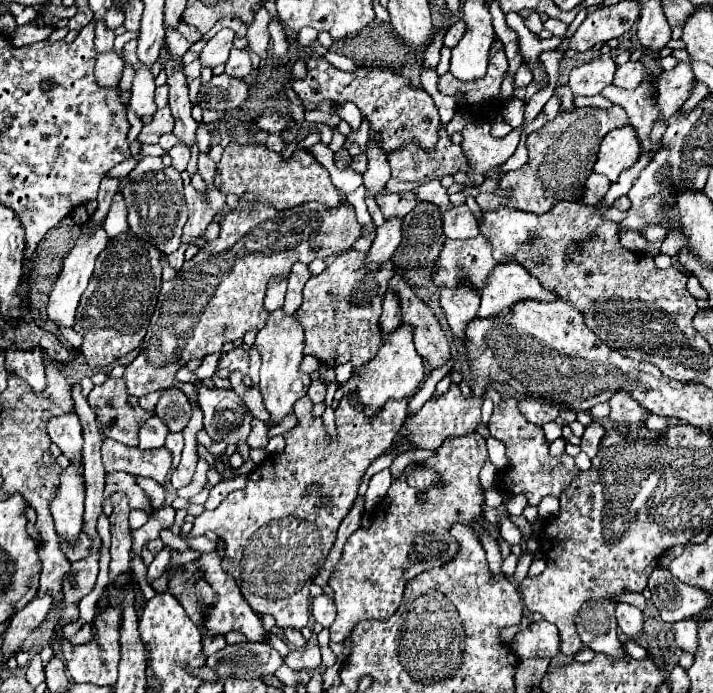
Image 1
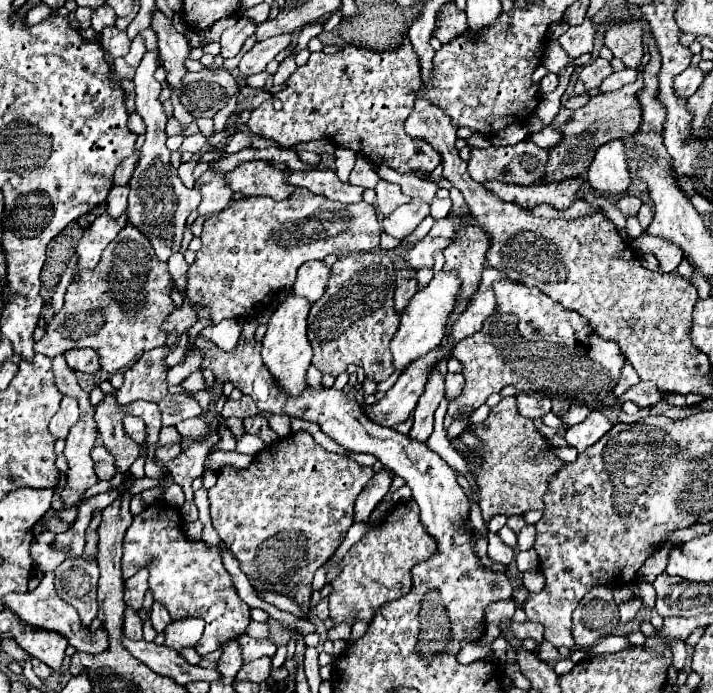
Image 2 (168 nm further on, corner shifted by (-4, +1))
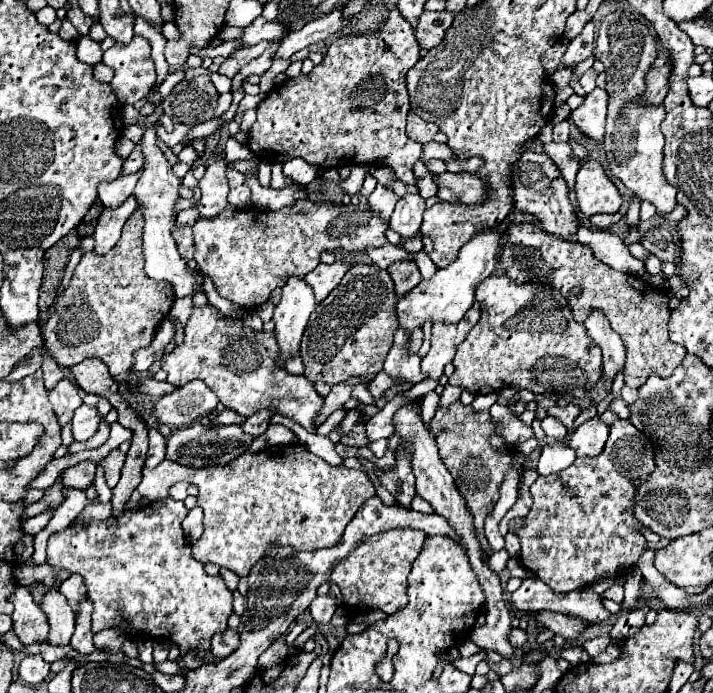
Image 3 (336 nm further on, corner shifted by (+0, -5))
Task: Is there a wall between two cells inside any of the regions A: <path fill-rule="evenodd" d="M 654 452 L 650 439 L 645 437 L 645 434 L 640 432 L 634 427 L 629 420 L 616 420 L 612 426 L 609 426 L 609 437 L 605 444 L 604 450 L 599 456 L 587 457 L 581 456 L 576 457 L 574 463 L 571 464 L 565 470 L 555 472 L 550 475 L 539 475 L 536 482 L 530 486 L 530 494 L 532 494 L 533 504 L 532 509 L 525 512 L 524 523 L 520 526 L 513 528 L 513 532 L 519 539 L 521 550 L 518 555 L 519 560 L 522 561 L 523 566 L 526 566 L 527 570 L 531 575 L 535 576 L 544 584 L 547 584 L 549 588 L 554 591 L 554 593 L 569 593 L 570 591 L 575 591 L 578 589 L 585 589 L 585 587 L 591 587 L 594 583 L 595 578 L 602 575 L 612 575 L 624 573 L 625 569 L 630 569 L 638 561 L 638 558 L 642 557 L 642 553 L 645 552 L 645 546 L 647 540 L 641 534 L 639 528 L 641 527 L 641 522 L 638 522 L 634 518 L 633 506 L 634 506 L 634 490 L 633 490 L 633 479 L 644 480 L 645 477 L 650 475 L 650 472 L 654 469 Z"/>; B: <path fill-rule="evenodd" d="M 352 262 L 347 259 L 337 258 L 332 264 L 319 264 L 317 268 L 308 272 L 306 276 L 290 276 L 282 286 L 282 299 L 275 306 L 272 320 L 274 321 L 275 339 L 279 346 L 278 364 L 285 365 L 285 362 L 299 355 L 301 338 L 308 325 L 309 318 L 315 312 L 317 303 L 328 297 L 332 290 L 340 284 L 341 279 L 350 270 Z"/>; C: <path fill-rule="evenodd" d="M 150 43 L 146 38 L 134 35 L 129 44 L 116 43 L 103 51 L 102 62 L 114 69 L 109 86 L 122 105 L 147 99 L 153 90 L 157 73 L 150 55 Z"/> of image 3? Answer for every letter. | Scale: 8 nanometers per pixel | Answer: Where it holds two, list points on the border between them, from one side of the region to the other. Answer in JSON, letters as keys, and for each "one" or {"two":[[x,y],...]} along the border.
{"A":"one","B":{"two":[[303,276],[311,289],[317,302]]},"C":"one"}

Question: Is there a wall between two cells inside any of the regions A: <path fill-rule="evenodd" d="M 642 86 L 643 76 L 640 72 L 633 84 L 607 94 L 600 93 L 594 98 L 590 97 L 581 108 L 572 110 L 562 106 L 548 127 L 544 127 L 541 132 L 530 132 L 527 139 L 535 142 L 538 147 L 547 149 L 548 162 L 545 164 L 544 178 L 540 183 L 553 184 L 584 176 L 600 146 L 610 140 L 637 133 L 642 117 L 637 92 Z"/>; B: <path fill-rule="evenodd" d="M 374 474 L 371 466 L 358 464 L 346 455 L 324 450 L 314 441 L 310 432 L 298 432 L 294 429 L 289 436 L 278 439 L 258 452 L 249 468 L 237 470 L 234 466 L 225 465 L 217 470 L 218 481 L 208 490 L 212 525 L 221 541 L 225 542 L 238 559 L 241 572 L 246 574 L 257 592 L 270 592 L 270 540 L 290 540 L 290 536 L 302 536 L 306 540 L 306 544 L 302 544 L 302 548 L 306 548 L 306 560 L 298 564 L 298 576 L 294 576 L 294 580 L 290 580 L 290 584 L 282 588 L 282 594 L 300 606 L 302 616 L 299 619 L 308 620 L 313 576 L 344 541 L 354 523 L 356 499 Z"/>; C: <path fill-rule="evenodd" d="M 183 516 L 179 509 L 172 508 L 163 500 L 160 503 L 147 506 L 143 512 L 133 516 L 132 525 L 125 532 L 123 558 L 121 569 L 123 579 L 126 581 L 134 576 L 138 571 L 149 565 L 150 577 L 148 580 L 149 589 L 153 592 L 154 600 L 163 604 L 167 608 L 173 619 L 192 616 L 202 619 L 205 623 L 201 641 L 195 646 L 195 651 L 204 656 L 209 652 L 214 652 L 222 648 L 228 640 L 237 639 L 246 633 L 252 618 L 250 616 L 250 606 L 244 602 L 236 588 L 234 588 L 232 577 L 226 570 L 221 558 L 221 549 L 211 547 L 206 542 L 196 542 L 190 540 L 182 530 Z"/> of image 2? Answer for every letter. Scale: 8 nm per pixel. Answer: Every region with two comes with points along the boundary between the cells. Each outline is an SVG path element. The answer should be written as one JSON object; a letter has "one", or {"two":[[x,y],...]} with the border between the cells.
{"A":{"two":[[549,126],[560,133],[560,138],[547,149]]},"B":"one","C":"one"}

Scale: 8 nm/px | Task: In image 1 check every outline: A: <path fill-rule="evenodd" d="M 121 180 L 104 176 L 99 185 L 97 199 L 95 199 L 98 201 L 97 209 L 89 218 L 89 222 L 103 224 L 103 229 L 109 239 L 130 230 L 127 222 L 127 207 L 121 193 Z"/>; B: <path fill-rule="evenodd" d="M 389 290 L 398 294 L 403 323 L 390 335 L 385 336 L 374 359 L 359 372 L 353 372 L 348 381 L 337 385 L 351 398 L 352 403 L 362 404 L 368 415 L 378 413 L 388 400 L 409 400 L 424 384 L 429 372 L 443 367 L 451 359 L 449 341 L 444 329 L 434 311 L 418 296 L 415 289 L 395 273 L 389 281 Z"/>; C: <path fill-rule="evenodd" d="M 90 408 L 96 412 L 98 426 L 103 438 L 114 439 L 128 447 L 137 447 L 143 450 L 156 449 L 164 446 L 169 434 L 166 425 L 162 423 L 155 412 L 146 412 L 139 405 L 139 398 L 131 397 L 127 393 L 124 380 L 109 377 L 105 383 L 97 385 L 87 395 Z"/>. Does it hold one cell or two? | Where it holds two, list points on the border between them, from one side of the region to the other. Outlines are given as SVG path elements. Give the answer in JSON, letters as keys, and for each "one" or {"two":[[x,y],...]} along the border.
{"A":{"two":[[120,192],[111,199],[105,218],[102,221],[103,223]]},"B":{"two":[[403,323],[407,322],[413,327],[413,343],[428,372]]},"C":{"two":[[154,416],[149,416],[138,428],[138,445]]}}

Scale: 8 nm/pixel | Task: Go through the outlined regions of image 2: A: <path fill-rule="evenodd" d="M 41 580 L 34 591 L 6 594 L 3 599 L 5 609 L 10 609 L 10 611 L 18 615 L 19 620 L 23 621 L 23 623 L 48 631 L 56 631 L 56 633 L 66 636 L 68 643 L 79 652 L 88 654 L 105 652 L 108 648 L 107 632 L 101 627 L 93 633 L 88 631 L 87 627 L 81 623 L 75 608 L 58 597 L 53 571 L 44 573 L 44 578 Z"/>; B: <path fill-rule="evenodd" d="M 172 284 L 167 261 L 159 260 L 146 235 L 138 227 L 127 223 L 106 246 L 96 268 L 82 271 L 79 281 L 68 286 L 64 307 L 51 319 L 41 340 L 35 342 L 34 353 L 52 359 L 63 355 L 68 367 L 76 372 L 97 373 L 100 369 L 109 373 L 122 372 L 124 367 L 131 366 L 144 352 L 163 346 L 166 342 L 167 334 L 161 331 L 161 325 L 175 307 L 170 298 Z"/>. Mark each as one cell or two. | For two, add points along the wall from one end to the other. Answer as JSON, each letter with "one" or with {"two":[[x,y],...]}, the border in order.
{"A":"one","B":{"two":[[63,354],[73,347],[91,348],[97,354],[100,368]]}}

